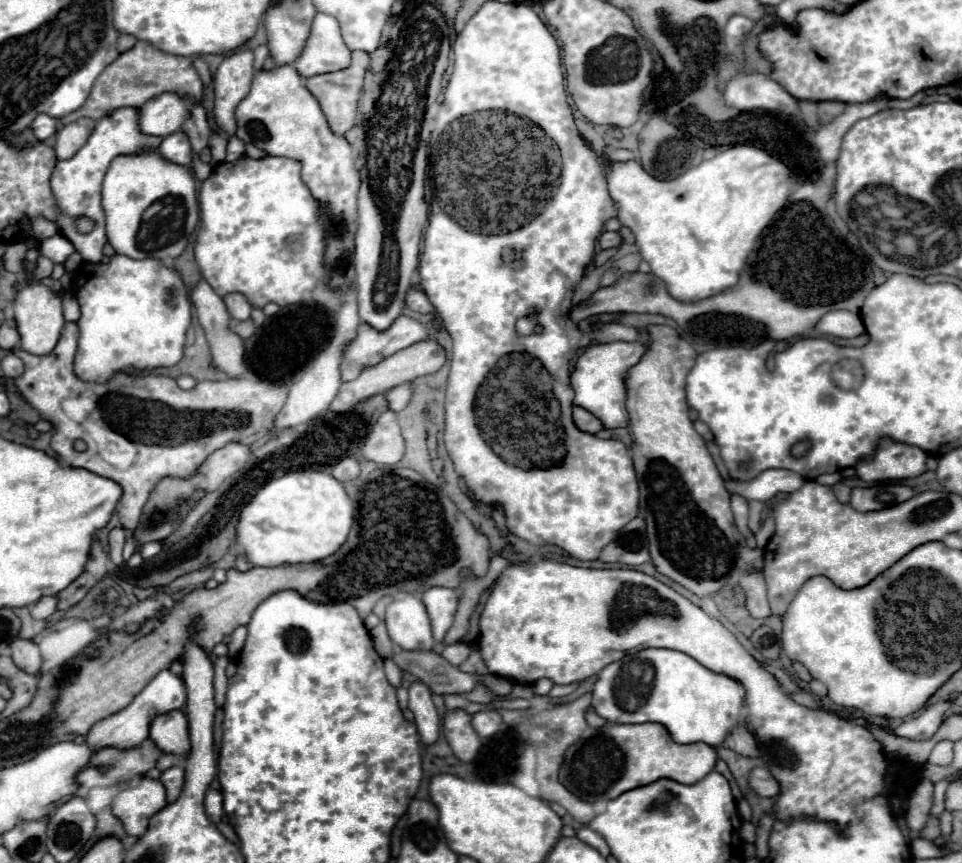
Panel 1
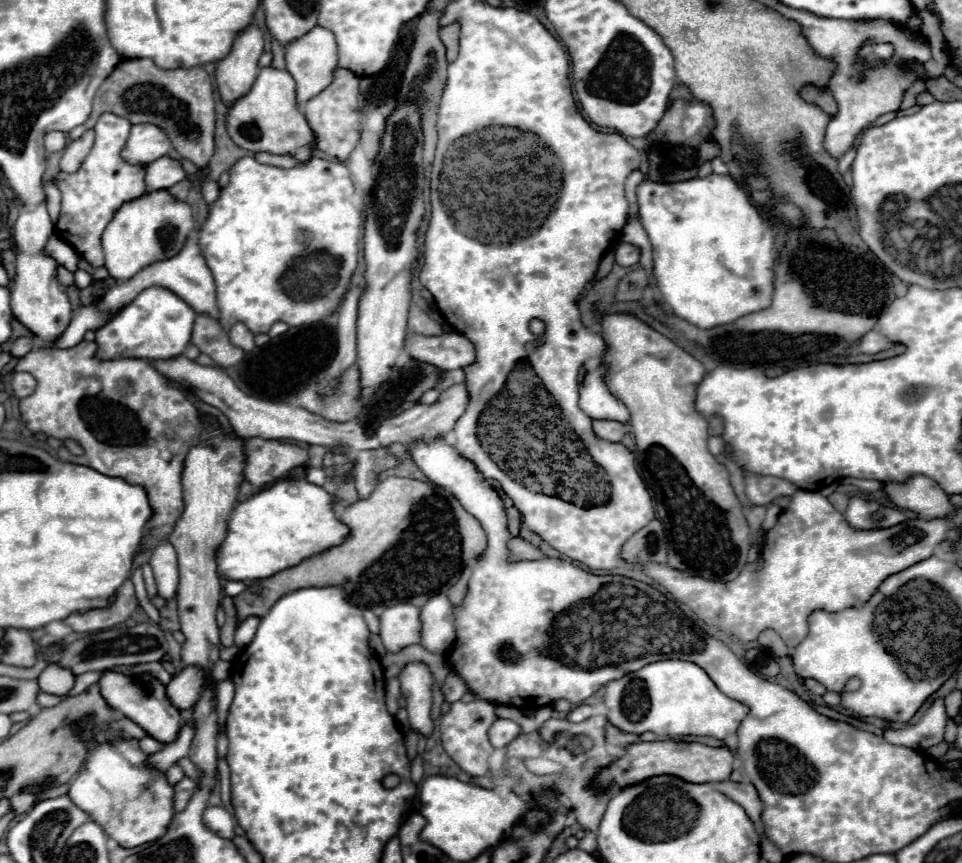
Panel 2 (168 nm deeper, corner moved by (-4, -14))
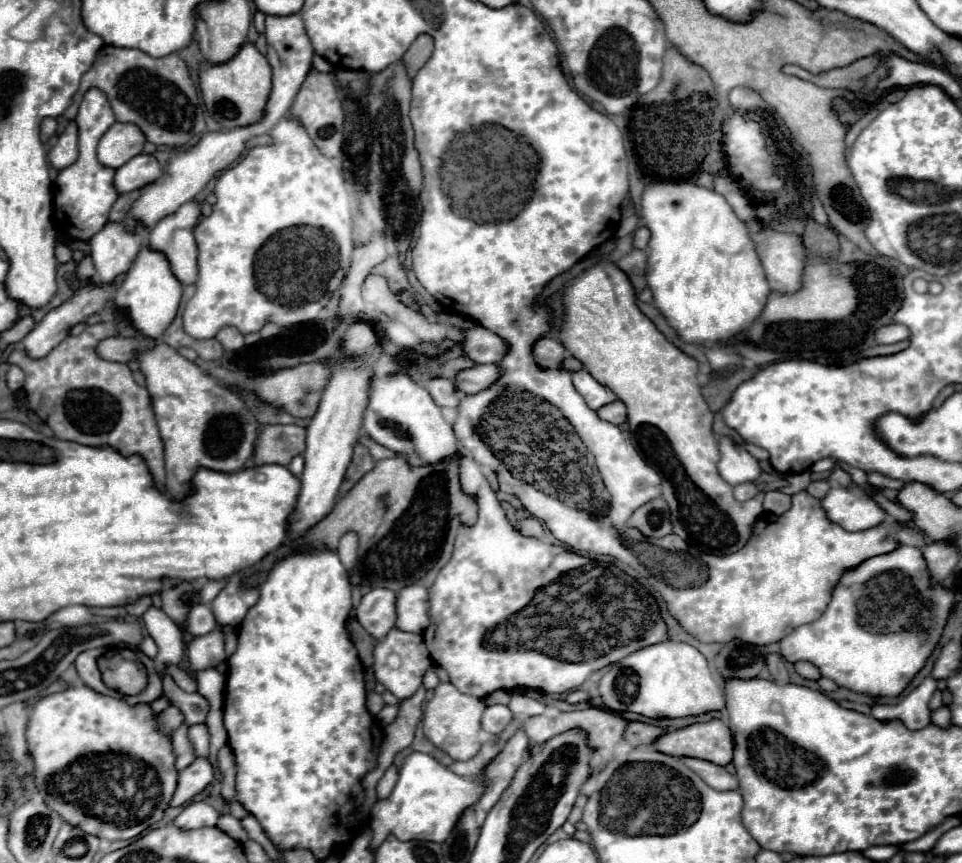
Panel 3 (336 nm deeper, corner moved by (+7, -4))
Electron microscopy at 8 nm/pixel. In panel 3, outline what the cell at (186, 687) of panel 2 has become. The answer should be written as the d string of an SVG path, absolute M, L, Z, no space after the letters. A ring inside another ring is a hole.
M217 626L213 632L205 636L197 636L187 646L187 656L189 656L189 668L195 672L203 668L215 668L219 662L223 662L227 656L221 626Z

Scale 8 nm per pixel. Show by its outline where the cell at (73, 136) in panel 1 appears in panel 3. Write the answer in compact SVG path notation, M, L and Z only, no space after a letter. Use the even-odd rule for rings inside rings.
M75 122L67 124L63 134L49 148L47 158L55 170L63 170L65 166L71 166L77 160L77 126L75 126Z

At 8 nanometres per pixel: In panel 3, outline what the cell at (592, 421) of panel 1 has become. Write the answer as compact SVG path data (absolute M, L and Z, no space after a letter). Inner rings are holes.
M615 400L611 404L605 404L603 408L597 410L597 416L601 420L607 420L611 424L623 424L627 420L627 410L625 410L625 404L621 400Z

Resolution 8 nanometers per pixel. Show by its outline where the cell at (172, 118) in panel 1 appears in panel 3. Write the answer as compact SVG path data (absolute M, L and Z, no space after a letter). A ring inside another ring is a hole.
M115 122L99 140L97 160L107 168L117 170L133 156L143 152L145 140L145 134L141 134L137 126Z

